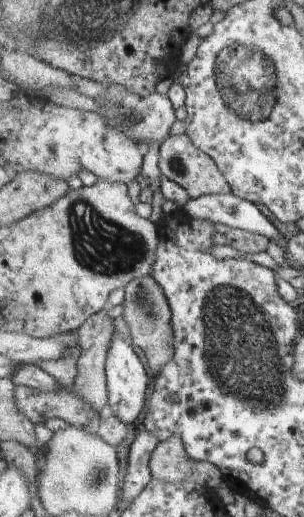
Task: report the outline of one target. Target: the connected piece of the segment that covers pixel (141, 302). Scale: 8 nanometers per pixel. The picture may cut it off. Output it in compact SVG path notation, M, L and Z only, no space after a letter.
M152 276L131 281L125 290L122 317L130 327L133 343L143 349L147 363L156 375L174 357L174 328L170 304L164 289Z

